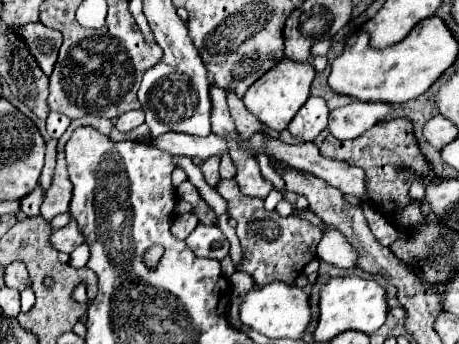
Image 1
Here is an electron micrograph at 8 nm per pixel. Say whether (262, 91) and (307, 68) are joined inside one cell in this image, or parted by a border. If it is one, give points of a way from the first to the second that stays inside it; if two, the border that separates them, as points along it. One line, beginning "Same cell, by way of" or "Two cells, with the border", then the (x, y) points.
Same cell, by way of (276, 91)

